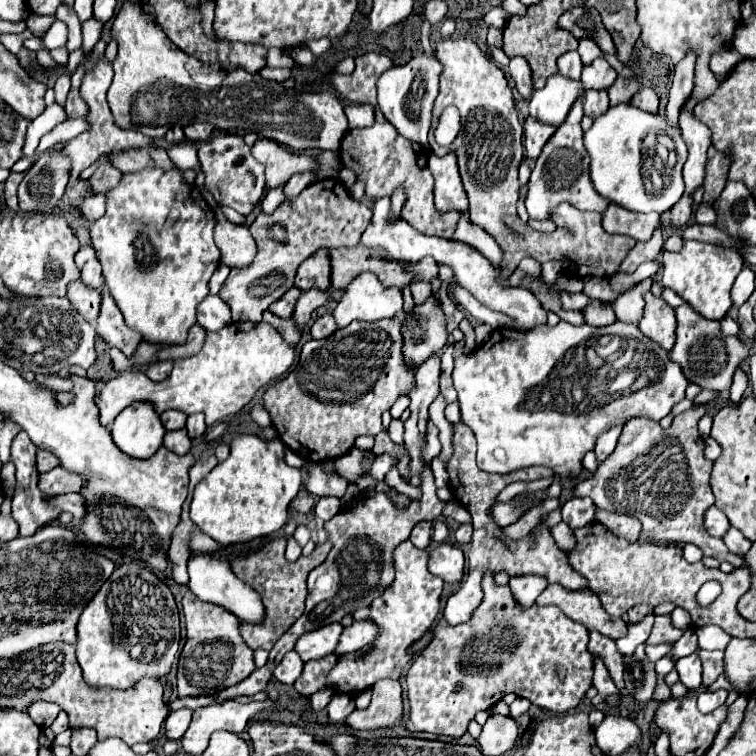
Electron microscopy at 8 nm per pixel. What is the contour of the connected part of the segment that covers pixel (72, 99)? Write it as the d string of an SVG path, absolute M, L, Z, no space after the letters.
M71 89L69 97L67 97L67 103L65 103L65 111L67 111L69 117L85 117L87 105L79 97L79 89Z

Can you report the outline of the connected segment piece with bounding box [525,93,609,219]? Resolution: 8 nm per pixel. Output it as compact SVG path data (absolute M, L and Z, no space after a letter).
M583 93L581 97L573 103L573 109L569 111L569 117L557 127L557 131L553 133L553 137L549 137L549 141L545 143L545 149L541 151L541 155L537 157L535 169L531 171L531 179L529 179L529 193L527 193L527 213L531 219L549 219L549 213L553 213L553 209L559 203L569 203L581 211L597 211L603 213L609 205L609 199L601 197L595 189L593 183L589 183L589 153L583 145L583 131L581 131L581 117L583 117Z

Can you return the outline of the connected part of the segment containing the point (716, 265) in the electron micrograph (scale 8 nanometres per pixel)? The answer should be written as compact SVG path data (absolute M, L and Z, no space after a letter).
M685 241L683 249L679 253L663 253L661 285L673 289L703 317L723 319L725 313L729 311L729 307L733 305L731 297L729 297L731 285L743 267L747 267L747 261L741 257L739 247L729 247L729 249L717 251L717 245L709 245L709 243L701 243L701 241Z

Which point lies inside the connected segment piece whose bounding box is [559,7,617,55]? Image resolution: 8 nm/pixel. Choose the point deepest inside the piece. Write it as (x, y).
(582, 21)

